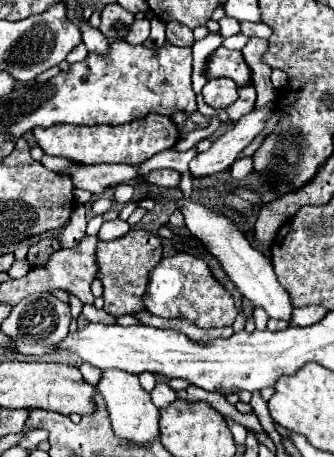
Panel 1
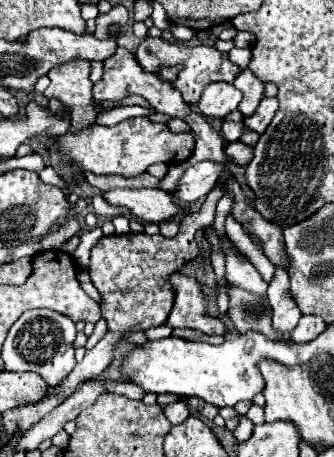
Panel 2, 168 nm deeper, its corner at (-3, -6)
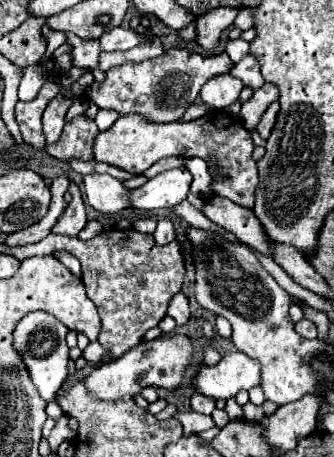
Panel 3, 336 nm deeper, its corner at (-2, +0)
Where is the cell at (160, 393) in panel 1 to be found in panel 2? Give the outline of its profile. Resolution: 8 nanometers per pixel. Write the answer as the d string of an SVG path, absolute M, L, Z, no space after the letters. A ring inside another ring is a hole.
M174 402L174 404L164 408L164 414L172 422L172 425L178 425L190 416L190 410L188 410L188 406L184 402Z

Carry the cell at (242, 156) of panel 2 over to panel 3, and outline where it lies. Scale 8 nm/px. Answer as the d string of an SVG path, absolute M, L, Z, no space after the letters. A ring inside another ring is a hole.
M223 112L205 114L193 122L171 122L159 124L151 122L141 114L125 114L121 116L109 130L99 132L93 142L93 156L97 162L105 162L127 170L131 174L143 174L151 164L165 156L183 156L193 158L199 156L203 160L219 160L219 168L223 168L223 176L215 176L213 192L225 196L241 206L253 208L253 192L257 186L257 168L251 158L253 140L245 130L243 122L237 116L227 116Z

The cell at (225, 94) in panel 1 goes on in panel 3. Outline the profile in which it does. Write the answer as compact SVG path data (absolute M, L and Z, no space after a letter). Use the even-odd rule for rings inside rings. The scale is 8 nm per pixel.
M221 74L221 76L215 76L215 78L207 80L203 84L199 96L211 108L221 110L221 108L227 108L229 104L233 104L239 98L239 94L243 90L243 88L239 88L239 84L243 84L243 82L235 80L229 74Z

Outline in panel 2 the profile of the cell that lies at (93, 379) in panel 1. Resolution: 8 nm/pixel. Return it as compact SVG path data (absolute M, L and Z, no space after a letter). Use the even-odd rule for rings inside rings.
M114 382L114 386L108 386L112 392L118 392L118 394L124 394L128 398L134 398L134 400L142 400L144 398L144 390L140 390L140 386L132 384L132 382Z

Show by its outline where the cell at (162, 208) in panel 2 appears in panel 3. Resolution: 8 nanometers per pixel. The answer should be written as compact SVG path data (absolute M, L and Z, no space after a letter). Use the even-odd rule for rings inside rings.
M87 174L83 178L85 194L89 204L105 214L115 214L125 208L131 208L131 188L123 186L123 180L117 180L109 174Z

